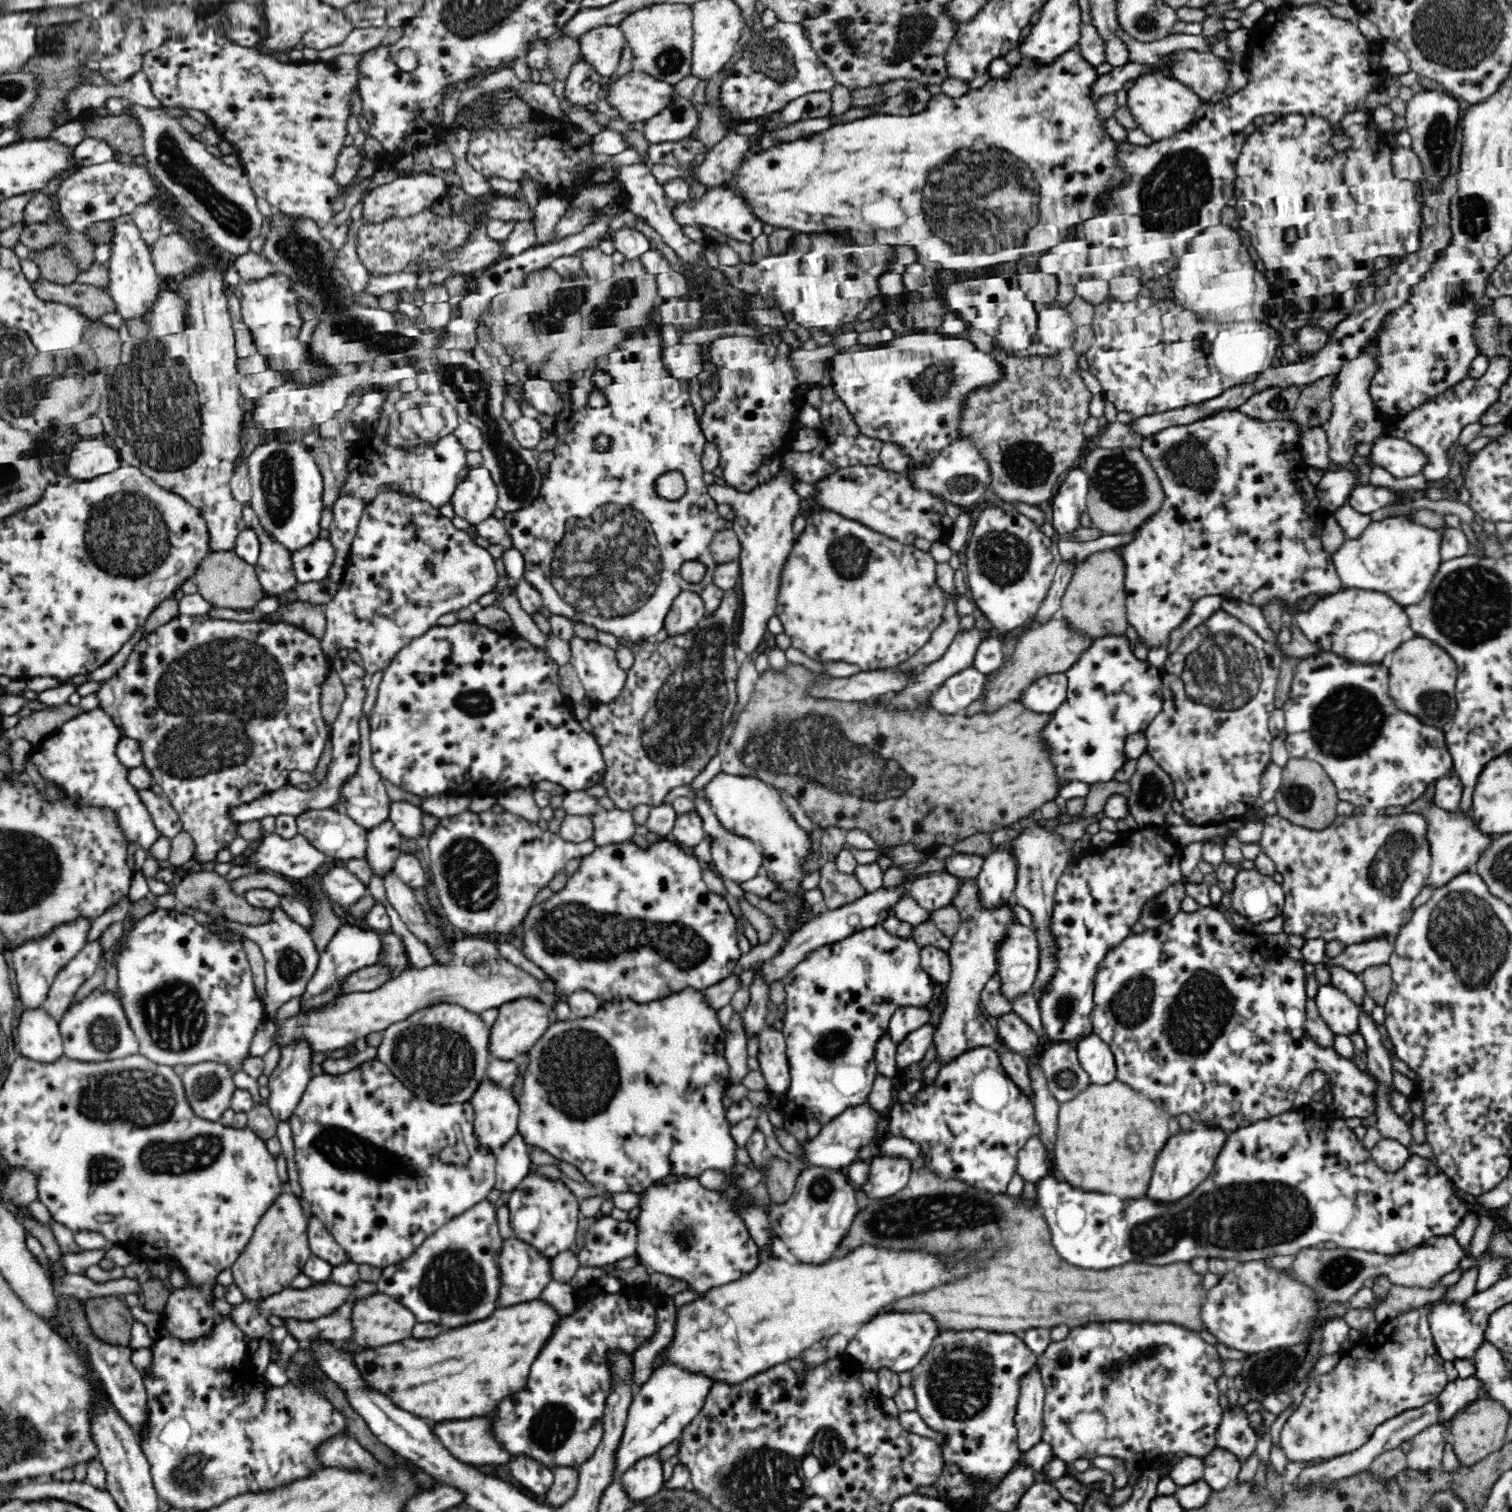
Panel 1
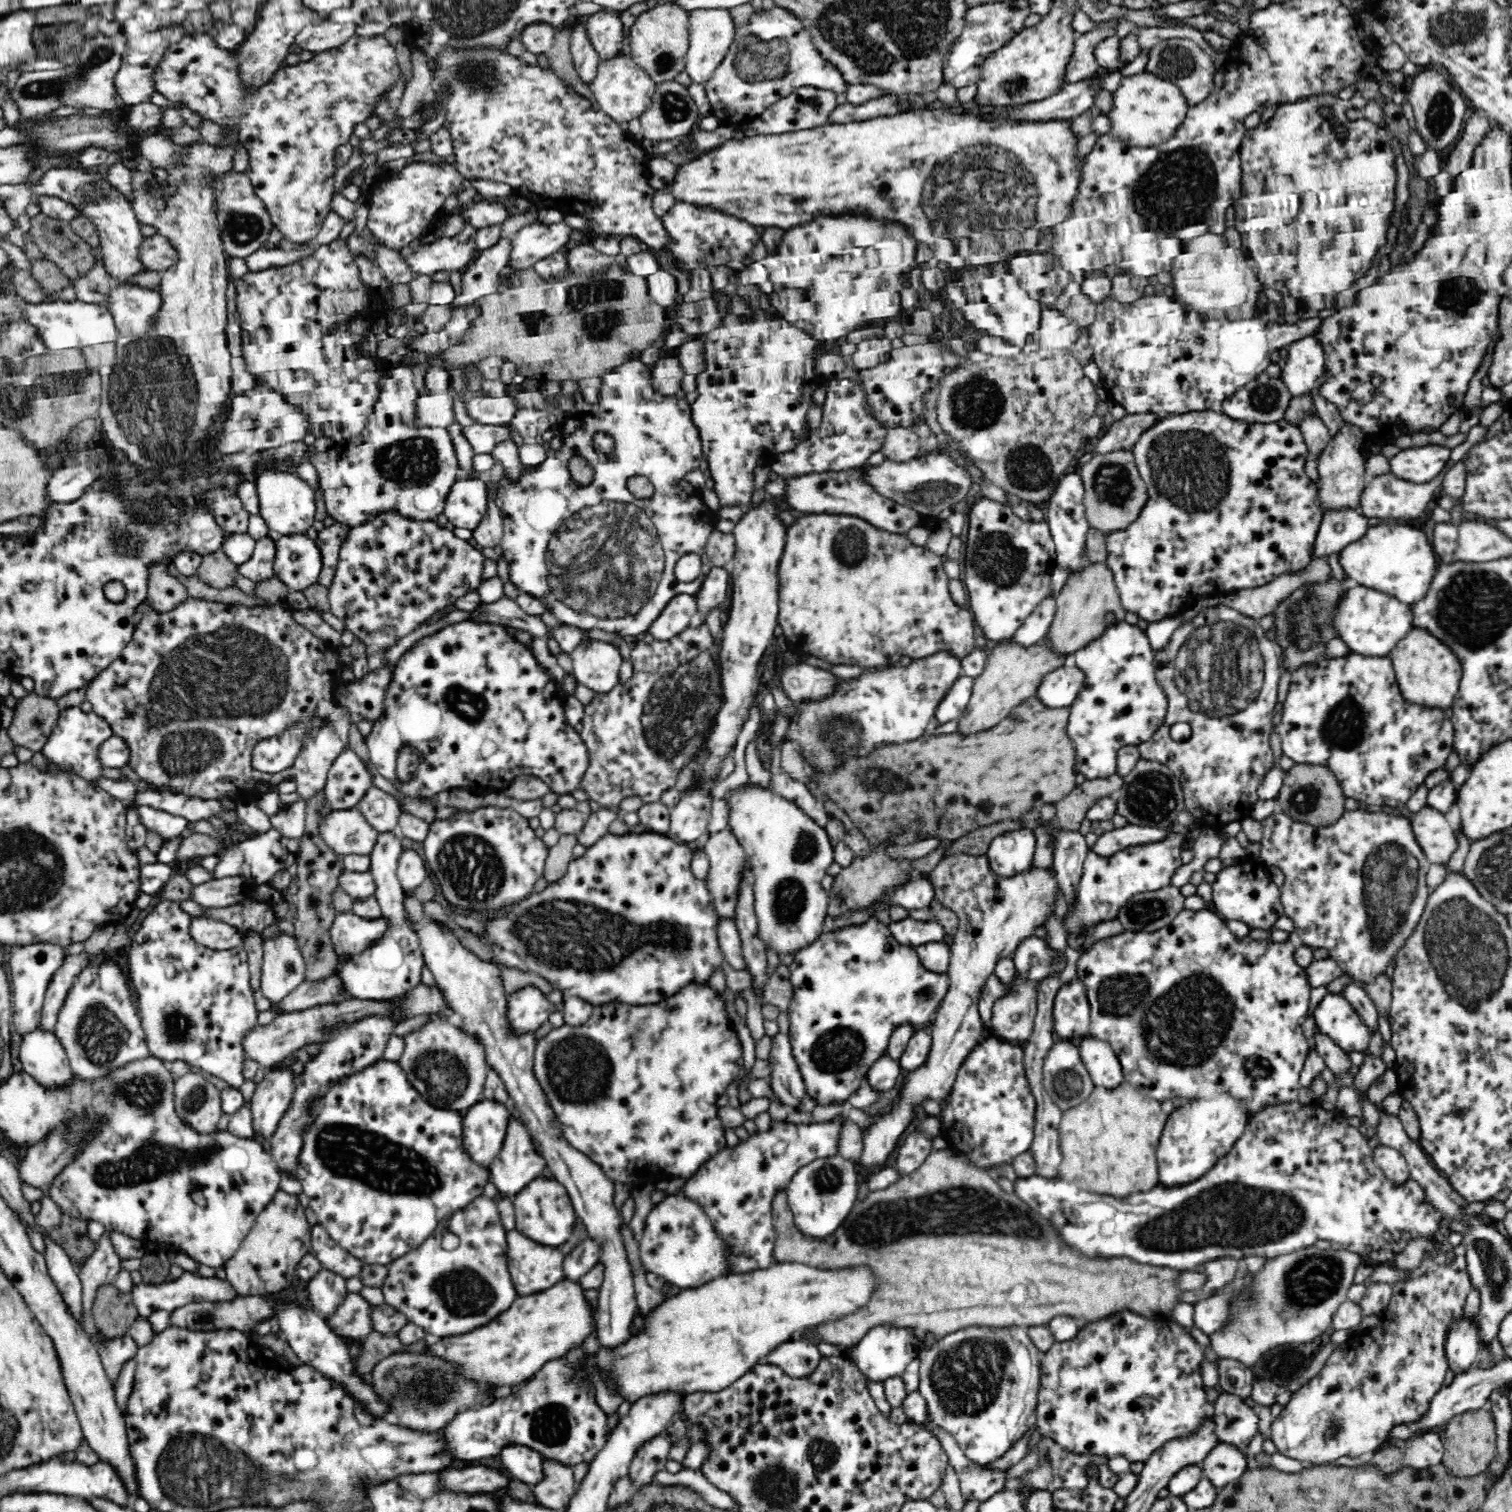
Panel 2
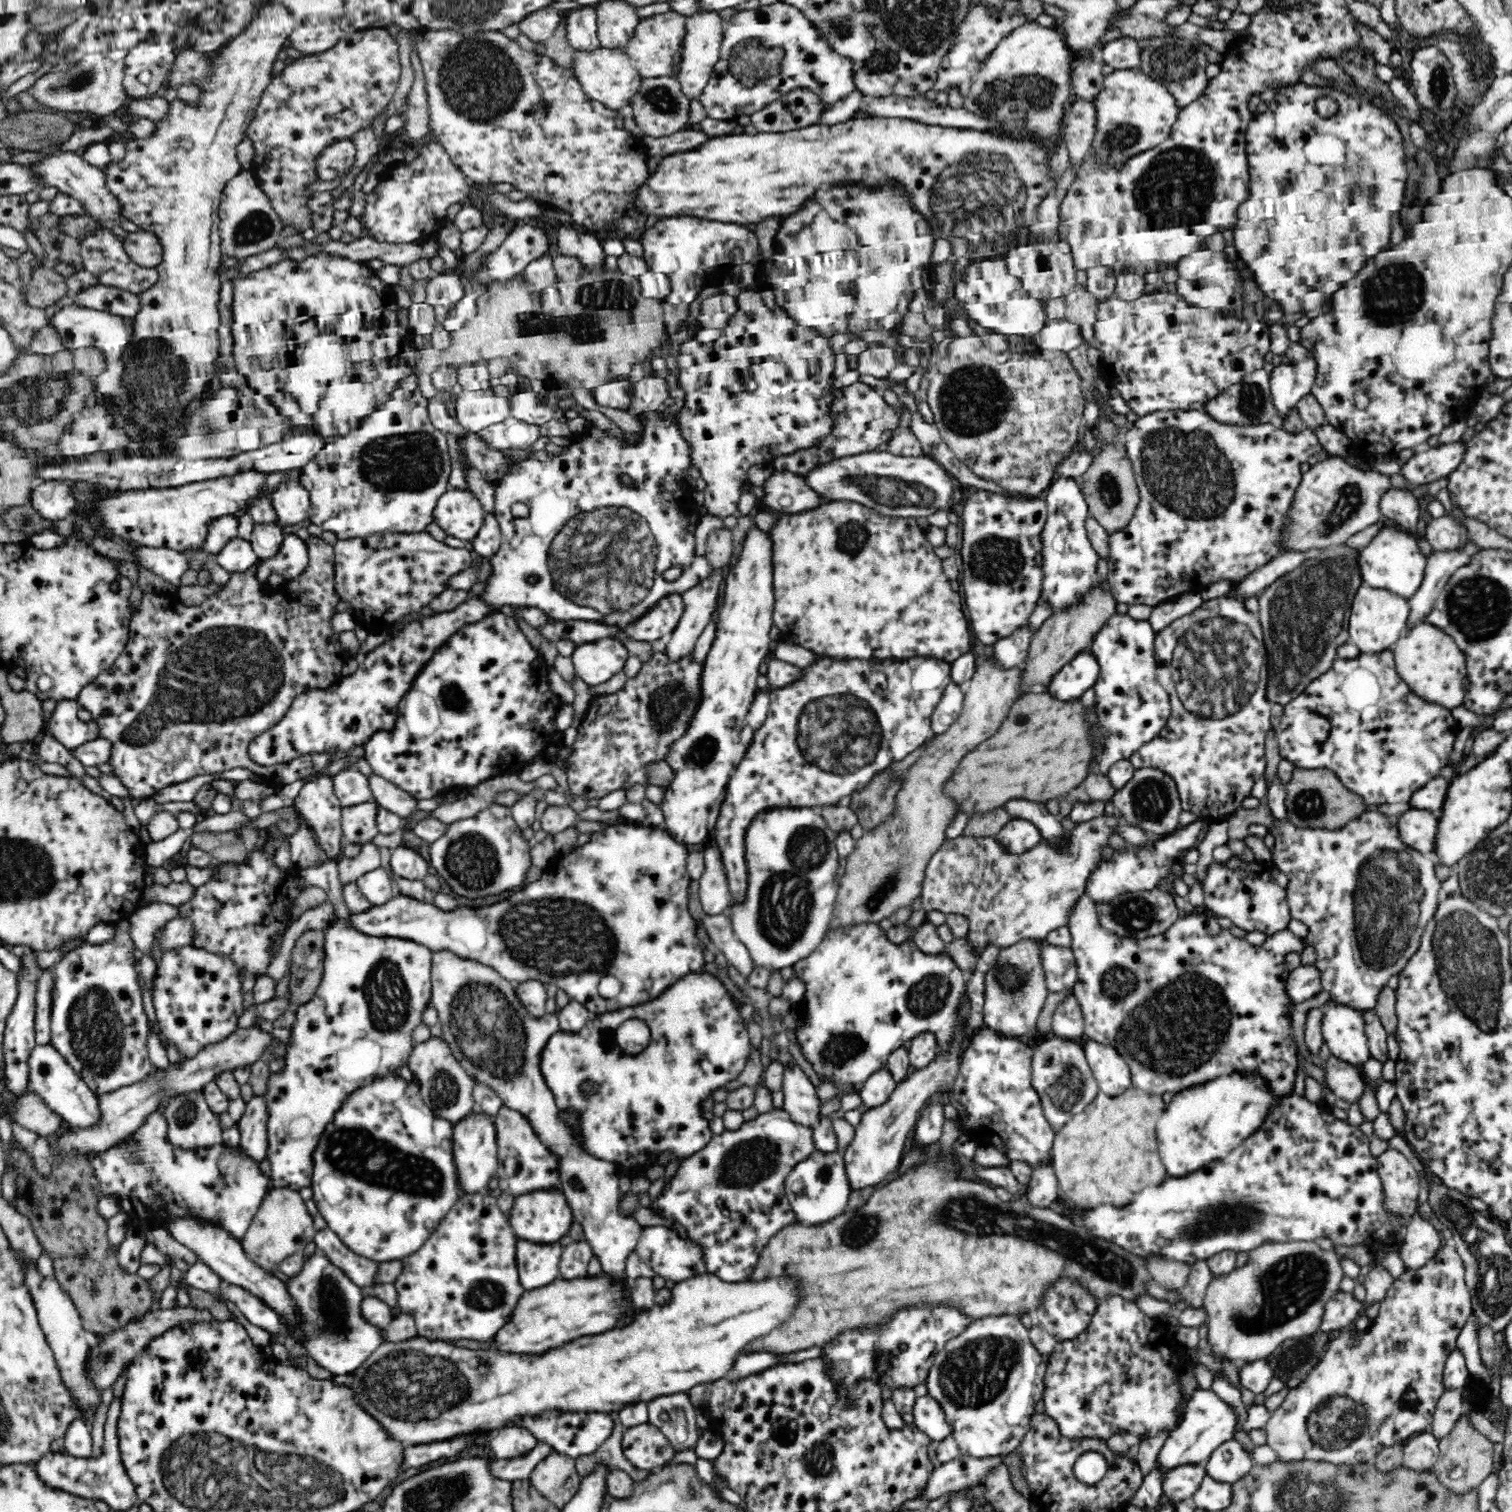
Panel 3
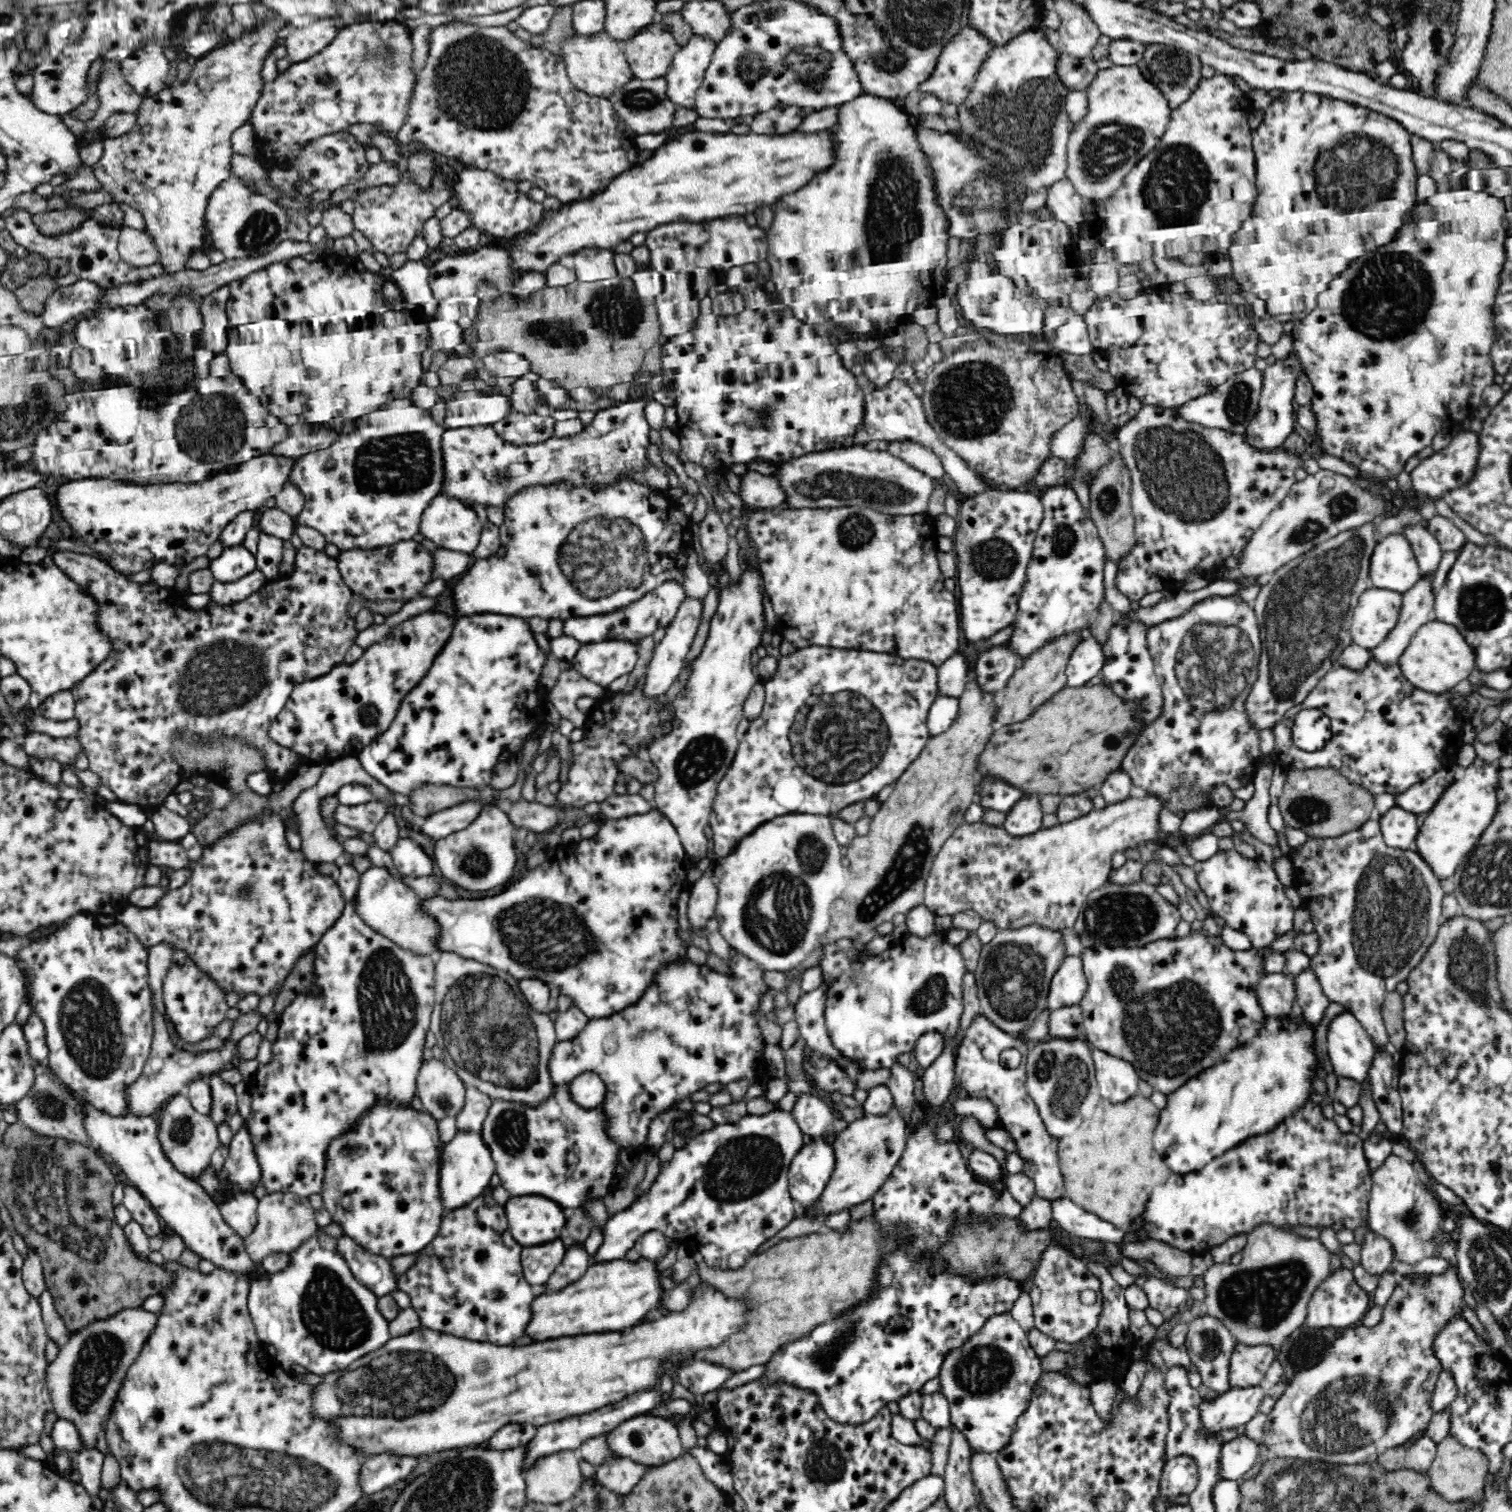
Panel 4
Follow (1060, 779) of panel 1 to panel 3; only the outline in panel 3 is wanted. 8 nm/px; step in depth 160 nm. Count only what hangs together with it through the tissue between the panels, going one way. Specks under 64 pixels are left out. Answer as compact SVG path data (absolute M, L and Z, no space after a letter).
M1116 613L1094 635L1089 652L1099 664L1099 675L1092 690L1096 692L1094 711L1104 748L1098 764L1099 772L1107 775L1115 762L1129 758L1140 746L1160 734L1170 718L1171 702L1155 677L1156 632L1148 621L1135 620L1127 613Z

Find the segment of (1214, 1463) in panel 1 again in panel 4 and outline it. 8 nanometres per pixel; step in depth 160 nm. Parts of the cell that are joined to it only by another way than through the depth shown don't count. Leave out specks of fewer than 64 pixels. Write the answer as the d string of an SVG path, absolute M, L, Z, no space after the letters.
M1245 1434L1238 1435L1238 1437L1228 1441L1227 1443L1222 1442L1220 1458L1218 1459L1218 1476L1222 1480L1233 1480L1240 1481L1240 1478L1252 1468L1256 1457L1258 1456L1258 1445L1252 1442Z

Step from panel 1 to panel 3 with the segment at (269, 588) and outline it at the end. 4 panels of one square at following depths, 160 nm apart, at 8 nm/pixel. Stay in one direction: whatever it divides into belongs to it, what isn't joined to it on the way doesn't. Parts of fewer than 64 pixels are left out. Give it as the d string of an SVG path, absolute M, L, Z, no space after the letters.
M312 535L304 541L308 543L308 551L310 551L310 566L308 566L306 574L302 574L302 578L298 578L294 582L288 582L282 588L270 592L270 596L268 593L262 591L260 581L255 576L260 562L247 568L245 571L233 572L230 580L224 585L224 590L212 594L206 602L202 602L202 604L196 606L185 606L175 594L169 594L169 596L160 599L153 597L151 594L143 594L140 606L137 609L132 609L133 616L132 620L130 620L130 634L126 648L110 668L103 670L94 679L94 682L84 687L84 690L80 692L80 696L77 698L77 704L80 708L86 708L91 714L91 718L100 725L102 733L100 737L104 737L112 742L113 753L110 762L108 762L109 766L111 766L110 774L114 774L120 778L120 781L130 789L130 793L136 799L141 800L145 798L149 800L153 792L165 786L186 782L186 780L192 780L196 776L206 776L206 774L214 774L214 772L228 772L228 770L234 770L234 768L250 770L250 772L261 776L263 779L262 782L277 789L295 780L304 780L302 789L298 792L293 806L302 815L302 819L306 821L306 825L310 826L310 829L314 831L315 837L320 847L322 847L325 856L328 859L332 859L339 858L342 850L341 809L343 807L336 797L333 780L326 774L326 770L328 770L328 766L330 766L333 760L336 760L341 755L340 750L336 752L336 749L326 749L318 754L312 753L312 756L304 756L298 764L296 762L294 764L284 764L282 772L276 772L274 766L258 766L254 764L247 753L249 744L254 740L254 737L260 736L260 734L270 730L270 728L276 726L277 722L280 722L285 717L284 714L288 712L292 700L296 696L306 694L310 690L326 690L326 688L334 686L336 682L344 677L342 669L347 659L346 651L339 643L337 633L330 625L330 618L334 615L333 610L339 602L338 594L334 590L336 551L330 542L326 542L324 538L318 535Z

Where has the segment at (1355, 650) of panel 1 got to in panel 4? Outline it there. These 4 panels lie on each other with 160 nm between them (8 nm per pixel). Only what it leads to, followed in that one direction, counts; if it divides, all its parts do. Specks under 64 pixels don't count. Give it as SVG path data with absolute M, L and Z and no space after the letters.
M1374 586L1366 589L1351 613L1353 643L1370 652L1382 645L1398 622L1401 605L1402 593Z

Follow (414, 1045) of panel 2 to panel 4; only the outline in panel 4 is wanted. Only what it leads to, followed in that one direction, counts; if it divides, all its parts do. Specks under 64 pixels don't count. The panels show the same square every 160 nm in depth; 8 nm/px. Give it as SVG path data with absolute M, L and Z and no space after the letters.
M440 1058L423 1060L416 1075L416 1094L424 1108L438 1120L460 1114L467 1088L453 1067Z

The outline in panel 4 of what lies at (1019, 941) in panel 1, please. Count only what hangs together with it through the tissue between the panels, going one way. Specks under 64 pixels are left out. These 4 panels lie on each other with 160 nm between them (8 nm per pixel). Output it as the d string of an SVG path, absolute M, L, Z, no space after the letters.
M1064 955L1049 984L1048 1007L1056 1010L1064 1005L1079 1004L1086 987L1081 958Z

